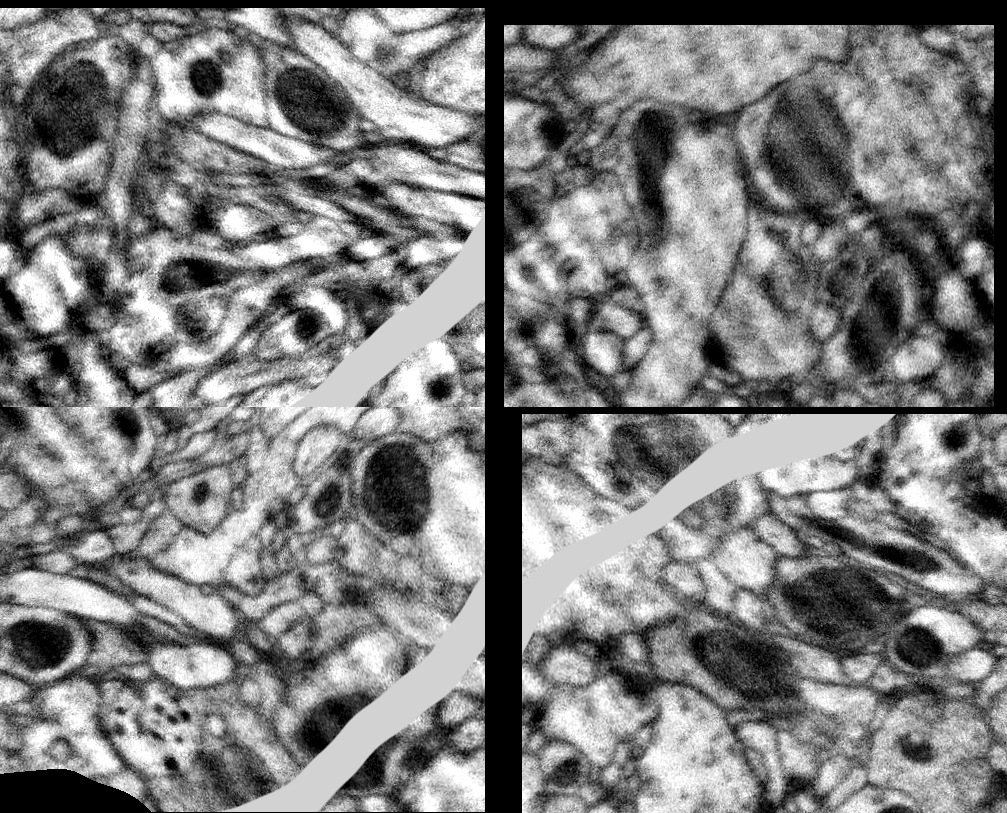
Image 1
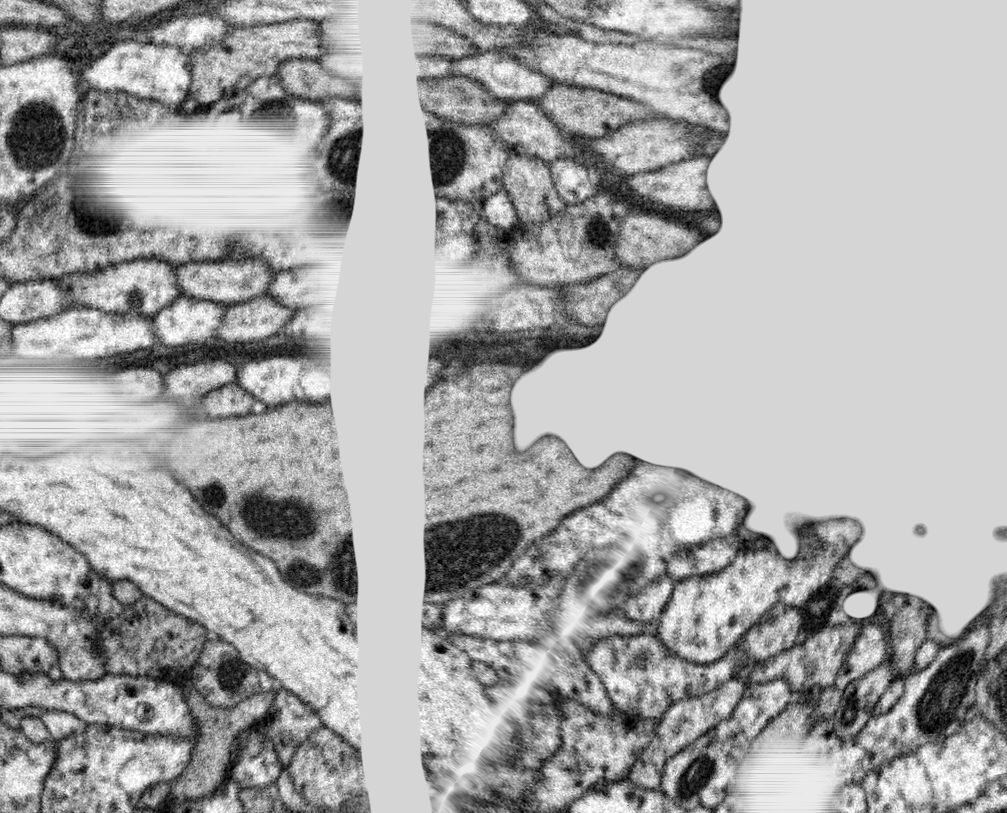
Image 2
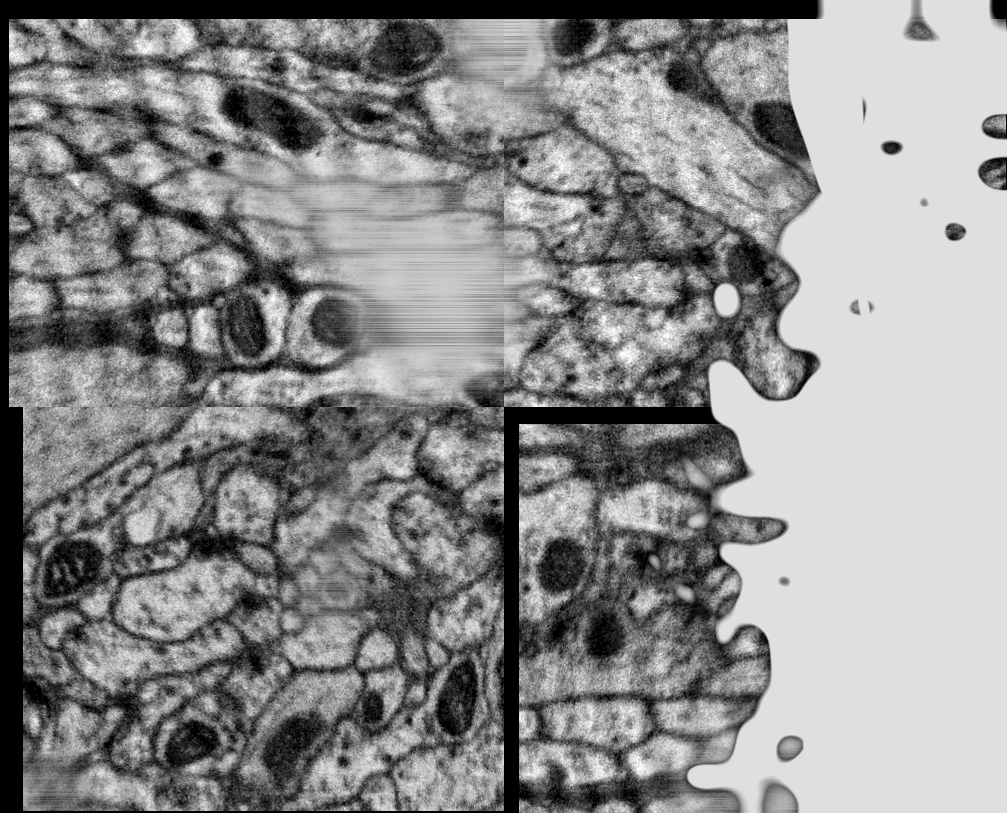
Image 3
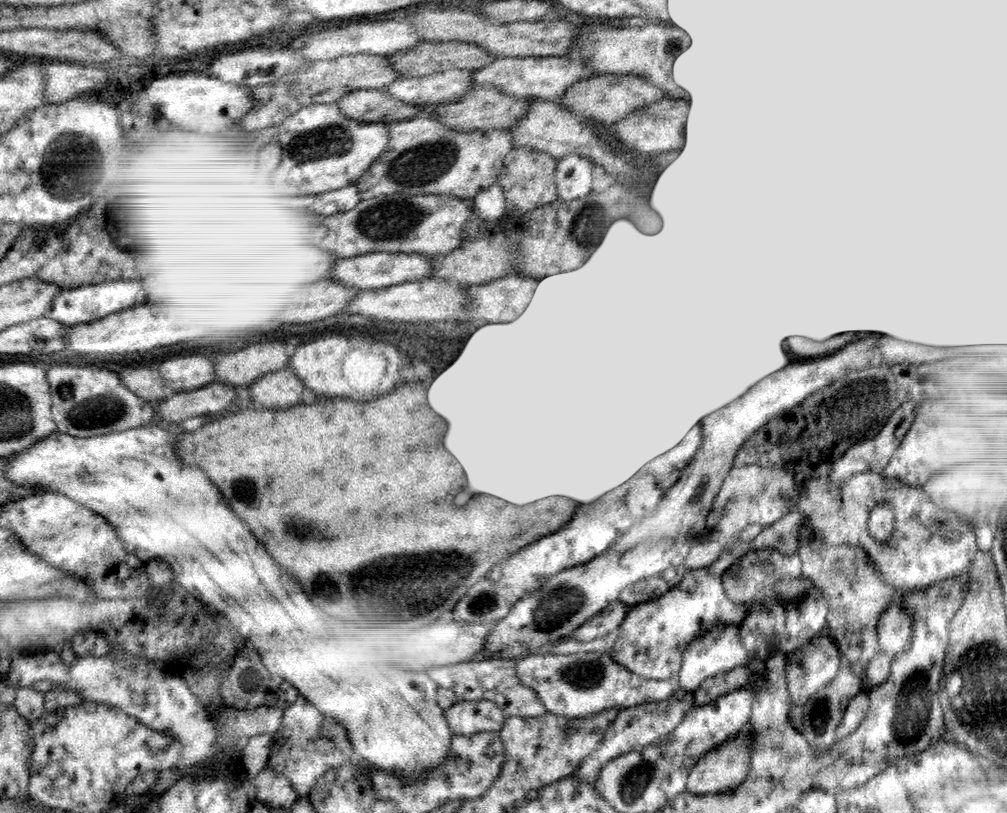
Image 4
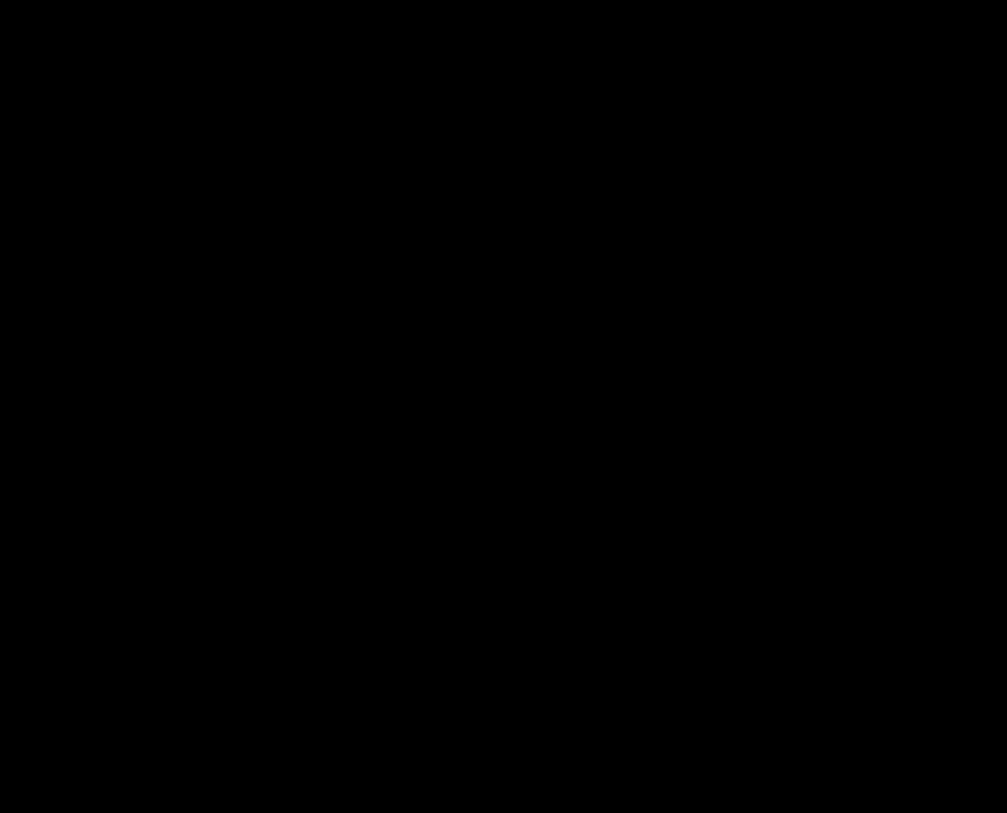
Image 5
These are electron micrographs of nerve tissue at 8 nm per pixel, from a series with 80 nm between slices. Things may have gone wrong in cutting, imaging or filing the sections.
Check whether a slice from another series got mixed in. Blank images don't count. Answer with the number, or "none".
1

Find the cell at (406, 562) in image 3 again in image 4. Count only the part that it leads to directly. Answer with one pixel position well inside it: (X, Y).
(924, 544)

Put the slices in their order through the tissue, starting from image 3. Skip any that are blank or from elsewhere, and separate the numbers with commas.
3, 2, 4

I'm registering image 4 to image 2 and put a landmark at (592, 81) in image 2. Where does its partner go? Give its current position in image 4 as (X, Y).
(602, 67)

